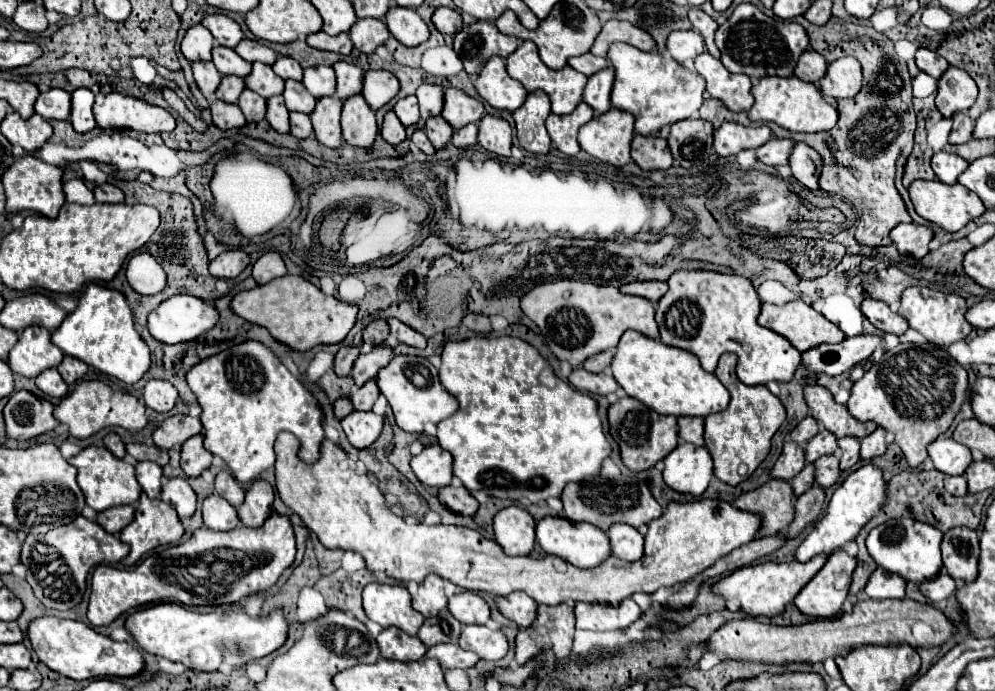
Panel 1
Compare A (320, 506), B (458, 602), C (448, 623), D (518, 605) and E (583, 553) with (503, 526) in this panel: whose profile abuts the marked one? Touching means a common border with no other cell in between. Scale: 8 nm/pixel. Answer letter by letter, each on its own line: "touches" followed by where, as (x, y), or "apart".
A: touches (506, 552)
B: apart
C: apart
D: apart
E: touches (535, 534)

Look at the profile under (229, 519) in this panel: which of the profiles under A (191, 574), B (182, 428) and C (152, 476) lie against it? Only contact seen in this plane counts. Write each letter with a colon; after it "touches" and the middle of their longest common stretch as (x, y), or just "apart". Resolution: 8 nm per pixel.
A: touches (221, 530)
B: apart
C: apart

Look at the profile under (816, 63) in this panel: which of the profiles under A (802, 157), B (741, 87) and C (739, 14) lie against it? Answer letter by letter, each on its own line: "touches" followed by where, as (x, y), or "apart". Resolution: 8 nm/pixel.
A: apart
B: apart
C: touches (797, 60)

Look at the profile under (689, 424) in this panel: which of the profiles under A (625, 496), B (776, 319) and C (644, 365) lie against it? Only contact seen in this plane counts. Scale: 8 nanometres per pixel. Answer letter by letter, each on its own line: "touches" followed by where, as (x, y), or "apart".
A: apart
B: apart
C: touches (691, 416)

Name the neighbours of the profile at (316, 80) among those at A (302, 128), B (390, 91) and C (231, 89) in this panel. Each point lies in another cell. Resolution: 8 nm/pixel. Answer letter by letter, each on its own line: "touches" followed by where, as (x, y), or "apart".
A: apart
B: apart
C: apart

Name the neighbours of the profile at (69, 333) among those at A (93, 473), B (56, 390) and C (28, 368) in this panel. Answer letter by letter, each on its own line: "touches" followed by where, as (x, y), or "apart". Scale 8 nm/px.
A: apart
B: apart
C: touches (55, 345)

